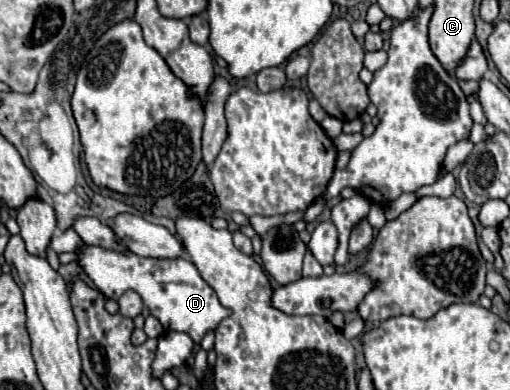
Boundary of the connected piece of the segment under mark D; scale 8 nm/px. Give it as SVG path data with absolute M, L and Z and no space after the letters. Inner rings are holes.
M88 246L84 252L78 252L78 256L82 270L106 298L118 300L126 290L136 290L142 296L144 304L150 308L152 316L160 320L164 330L186 332L196 344L200 344L208 332L216 330L218 324L230 316L230 310L220 304L216 292L202 280L200 272L190 260L142 258L132 252L122 254L98 246Z

